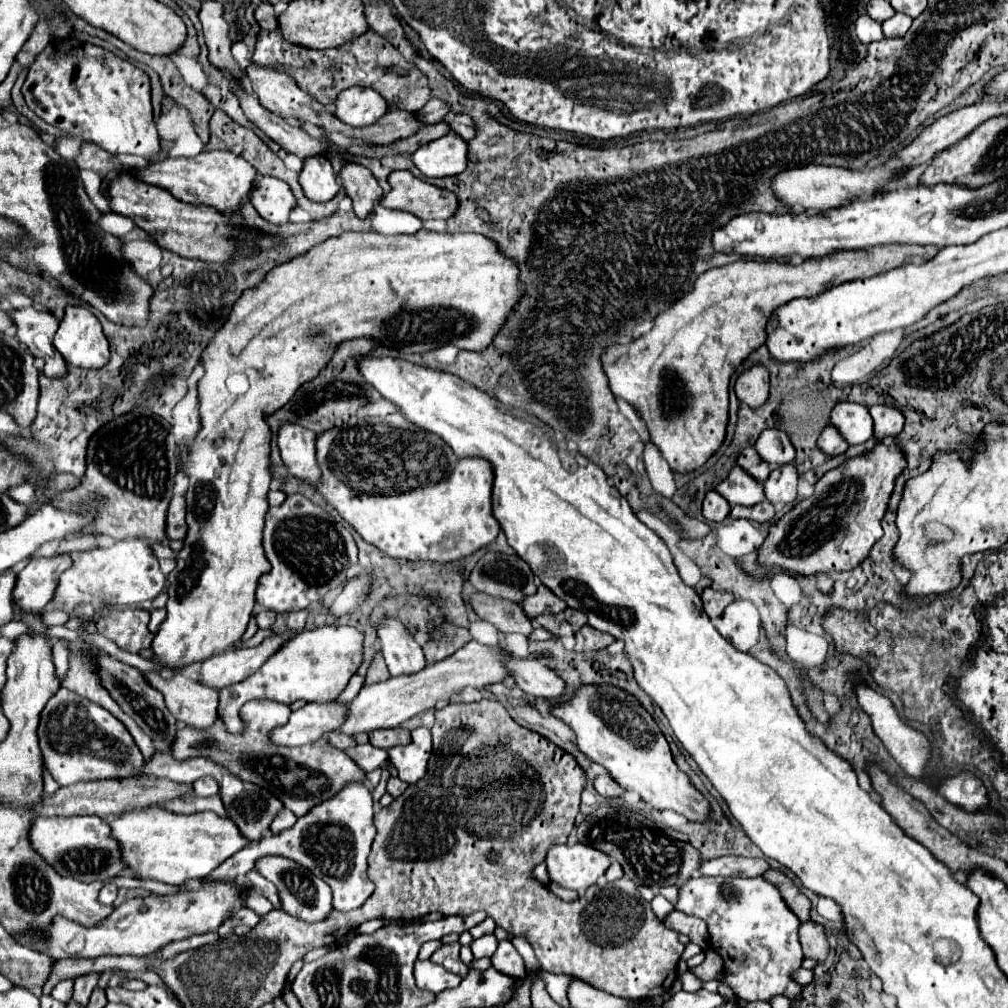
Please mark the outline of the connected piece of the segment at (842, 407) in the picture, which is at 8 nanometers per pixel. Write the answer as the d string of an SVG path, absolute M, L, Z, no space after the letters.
M839 403L831 413L831 425L841 433L847 445L861 445L873 435L869 409L857 403Z

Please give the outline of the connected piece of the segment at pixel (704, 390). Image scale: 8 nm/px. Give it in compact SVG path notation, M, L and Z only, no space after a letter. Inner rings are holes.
M877 245L871 251L835 251L821 259L807 259L801 265L741 259L725 267L709 269L701 273L701 277L697 277L689 293L685 293L669 309L653 319L653 329L647 335L637 337L627 345L611 345L605 349L605 353L601 355L601 365L609 379L609 389L613 391L613 395L625 399L641 413L651 433L651 441L661 451L671 469L681 473L699 469L723 445L729 419L729 379L735 369L745 361L745 357L765 343L765 325L773 311L797 297L815 297L841 283L873 277L889 269L901 267L907 263L909 257L923 257L925 261L931 259L927 255L927 249L921 245Z

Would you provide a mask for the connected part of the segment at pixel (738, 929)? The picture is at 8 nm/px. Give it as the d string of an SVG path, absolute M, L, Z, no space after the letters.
M693 877L685 885L679 887L677 903L673 905L677 911L685 915L699 917L707 923L709 929L709 943L711 947L723 957L725 963L725 983L733 989L733 993L739 999L745 1001L769 1001L775 995L785 995L793 1001L797 993L801 993L801 985L795 983L789 975L801 967L801 945L797 929L801 921L797 915L791 913L791 909L781 901L781 895L777 893L777 887L767 883L763 877Z

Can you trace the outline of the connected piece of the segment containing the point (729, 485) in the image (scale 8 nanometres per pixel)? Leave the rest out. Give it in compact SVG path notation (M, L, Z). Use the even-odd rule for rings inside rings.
M733 467L729 477L715 487L715 491L721 493L721 497L725 497L731 507L757 505L763 499L761 489L763 489L761 483L753 481L753 477L749 477L743 469L737 469L737 467Z

